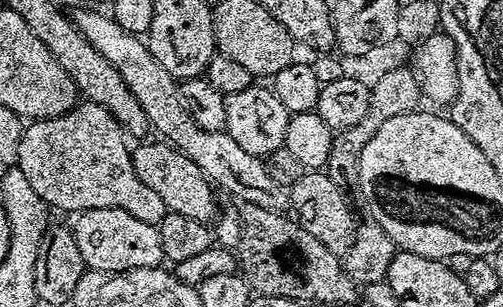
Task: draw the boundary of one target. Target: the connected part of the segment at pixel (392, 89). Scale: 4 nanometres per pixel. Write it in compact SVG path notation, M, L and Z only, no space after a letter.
M409 66L391 67L390 71L384 72L380 81L370 87L368 113L364 113L364 118L357 125L352 125L335 134L332 141L332 153L328 153L328 161L324 168L326 175L342 184L347 192L357 192L358 166L360 165L360 153L364 153L364 145L368 145L368 141L372 141L376 129L380 129L380 125L384 125L384 121L397 115L407 115L409 111L415 110L419 106L418 99L422 98L422 87L418 77Z

